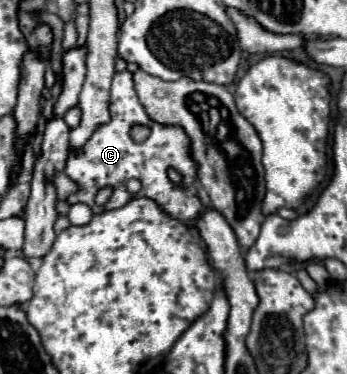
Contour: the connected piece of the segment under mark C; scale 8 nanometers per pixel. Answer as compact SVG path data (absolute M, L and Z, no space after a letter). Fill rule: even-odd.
M128 70L114 74L108 110L110 110L110 122L98 126L94 130L94 134L90 136L90 140L80 150L70 148L70 152L68 152L64 174L72 182L78 184L78 190L74 194L70 194L66 198L66 202L68 204L84 202L92 208L92 212L104 212L104 210L120 208L134 198L134 194L130 194L126 190L126 182L130 178L136 178L136 180L142 182L142 190L136 194L138 198L144 196L144 198L154 200L162 208L162 212L166 212L168 216L172 216L180 222L186 222L188 228L192 232L196 232L194 222L204 212L204 204L198 196L198 178L196 178L198 164L190 154L190 138L186 136L186 132L180 126L158 124L146 114L144 106L140 104L138 96L136 96L132 72L128 72ZM134 124L150 126L152 134L148 136L148 140L138 144L130 138L130 128ZM170 168L176 170L182 176L182 180L178 184L174 184L168 178ZM102 188L112 188L112 196L110 196L106 206L96 206L94 198L96 198L98 190L102 190Z

